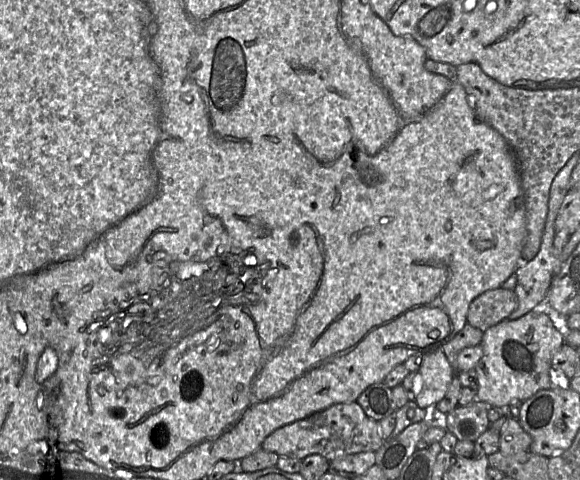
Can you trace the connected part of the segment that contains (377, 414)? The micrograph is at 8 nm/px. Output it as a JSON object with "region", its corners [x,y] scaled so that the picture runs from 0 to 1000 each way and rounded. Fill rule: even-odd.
{"region":[[[660,796],[633,806],[614,838],[622,846],[629,863],[647,877],[657,877],[678,865],[688,852],[678,833],[676,810]]]}

